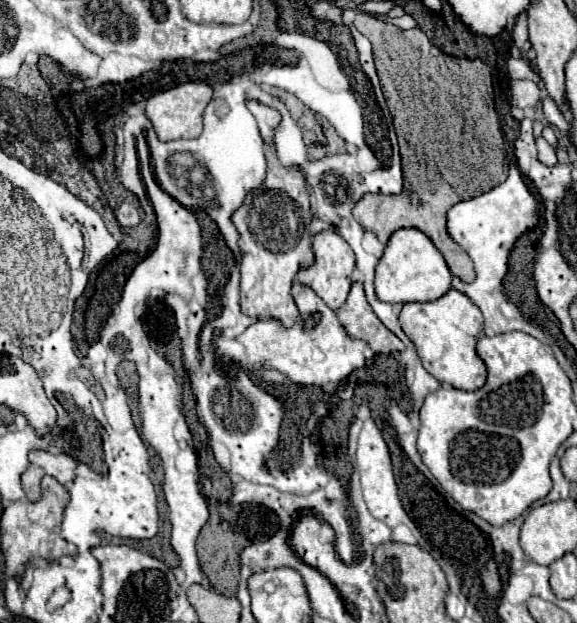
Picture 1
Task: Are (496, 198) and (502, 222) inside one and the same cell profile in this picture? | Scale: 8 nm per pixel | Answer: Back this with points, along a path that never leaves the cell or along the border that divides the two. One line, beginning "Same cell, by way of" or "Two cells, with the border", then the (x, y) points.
Same cell, by way of (502, 210)

